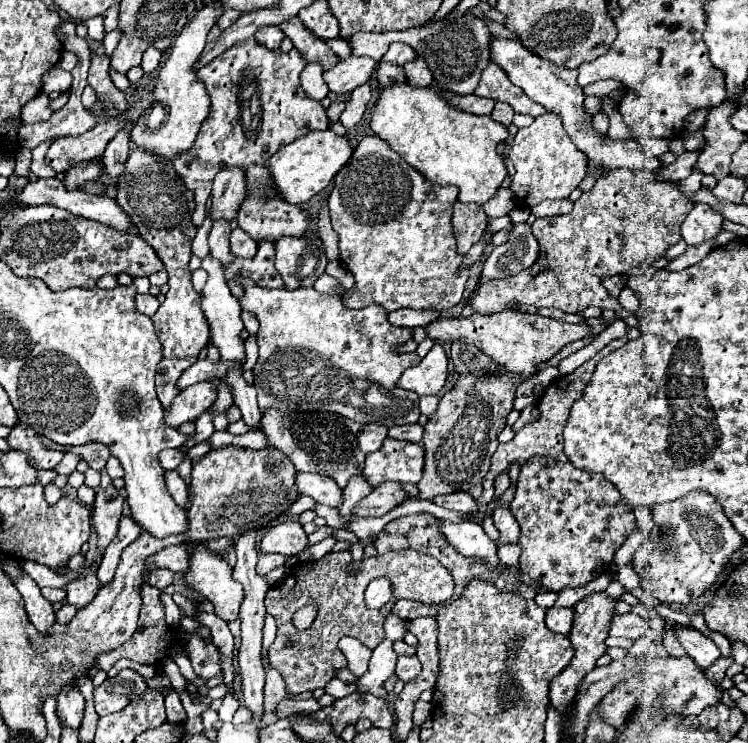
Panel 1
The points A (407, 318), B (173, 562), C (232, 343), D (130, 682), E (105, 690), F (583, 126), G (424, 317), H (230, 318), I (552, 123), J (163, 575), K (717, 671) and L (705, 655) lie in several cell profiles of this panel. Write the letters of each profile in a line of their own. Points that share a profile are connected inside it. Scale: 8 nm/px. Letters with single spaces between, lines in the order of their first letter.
A G
B
C H
D E
F
I
J
K
L

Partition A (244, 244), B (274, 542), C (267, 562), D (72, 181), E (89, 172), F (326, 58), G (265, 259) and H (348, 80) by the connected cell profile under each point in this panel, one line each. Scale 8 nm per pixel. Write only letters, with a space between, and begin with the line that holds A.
A
B
C
D E
F
G
H

